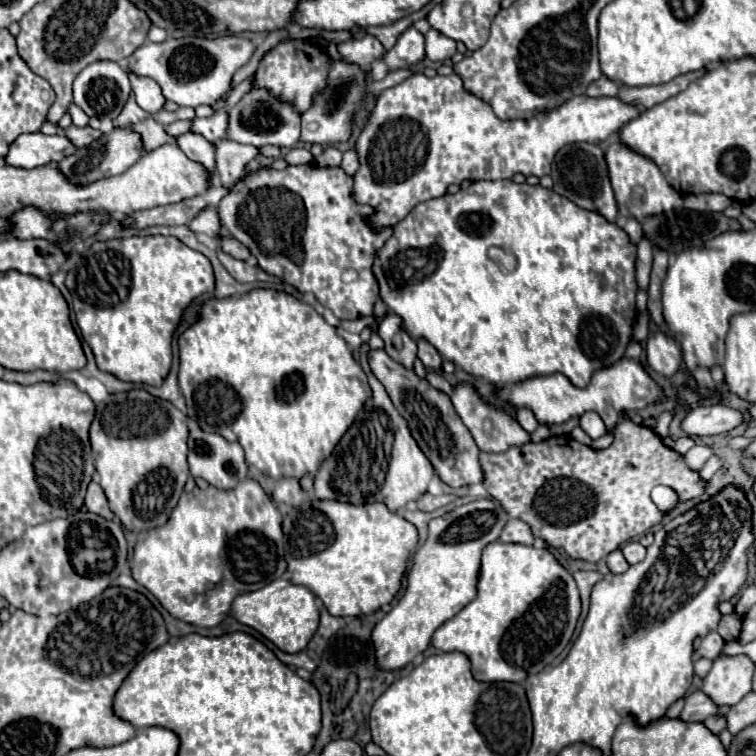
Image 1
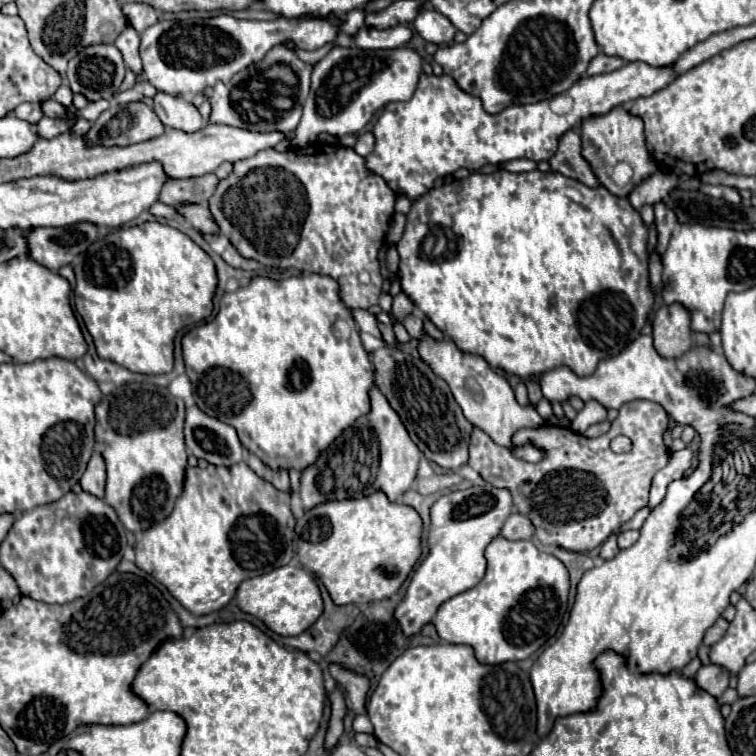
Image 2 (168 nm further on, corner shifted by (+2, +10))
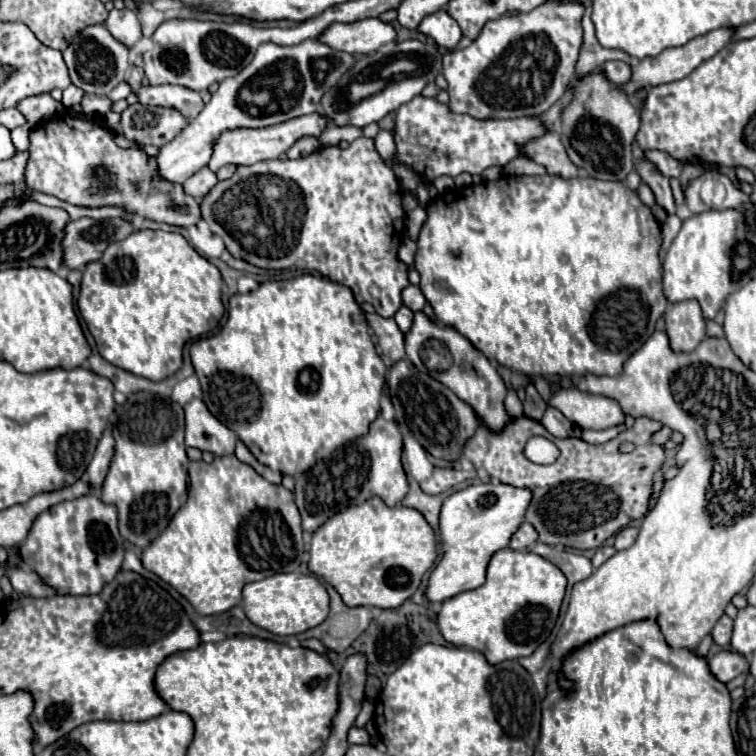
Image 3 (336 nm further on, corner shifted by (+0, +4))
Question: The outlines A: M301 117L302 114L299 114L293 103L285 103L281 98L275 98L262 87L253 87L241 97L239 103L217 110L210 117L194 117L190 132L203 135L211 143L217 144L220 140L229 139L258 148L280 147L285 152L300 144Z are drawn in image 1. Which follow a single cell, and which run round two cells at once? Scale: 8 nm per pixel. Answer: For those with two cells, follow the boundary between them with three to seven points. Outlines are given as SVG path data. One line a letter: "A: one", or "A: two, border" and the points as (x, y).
A: two, border (227, 109), (227, 124), (226, 138)

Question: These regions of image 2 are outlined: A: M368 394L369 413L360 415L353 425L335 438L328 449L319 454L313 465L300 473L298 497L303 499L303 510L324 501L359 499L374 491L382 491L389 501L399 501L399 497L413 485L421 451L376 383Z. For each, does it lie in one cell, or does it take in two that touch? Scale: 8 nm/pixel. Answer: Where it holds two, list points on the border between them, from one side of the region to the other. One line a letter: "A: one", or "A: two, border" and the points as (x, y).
A: one

